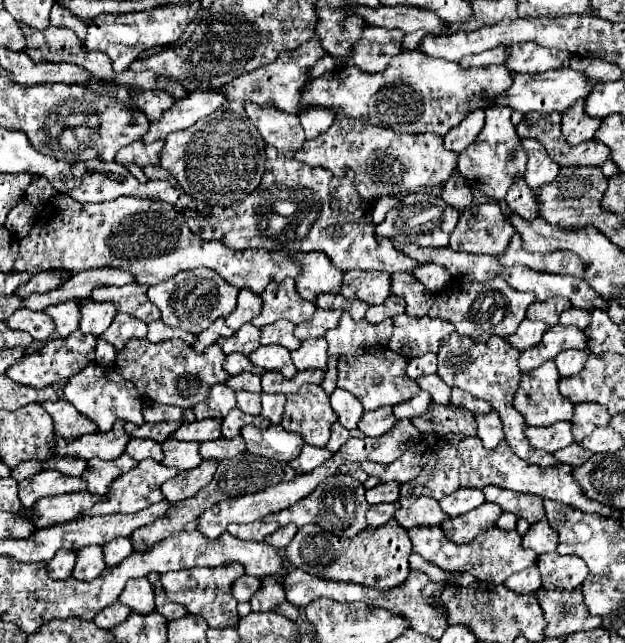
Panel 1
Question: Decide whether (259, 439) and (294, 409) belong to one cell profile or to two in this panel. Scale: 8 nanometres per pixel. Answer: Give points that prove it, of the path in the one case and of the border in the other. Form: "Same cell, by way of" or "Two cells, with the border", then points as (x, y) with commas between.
Two cells, with the border (280, 424), (285, 430), (301, 435), (305, 439), (306, 444)

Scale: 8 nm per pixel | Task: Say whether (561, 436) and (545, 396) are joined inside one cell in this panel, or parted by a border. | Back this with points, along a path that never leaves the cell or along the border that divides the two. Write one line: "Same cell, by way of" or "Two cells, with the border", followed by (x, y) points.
Two cells, with the border (526, 425), (549, 427), (553, 424), (562, 421), (571, 421)

